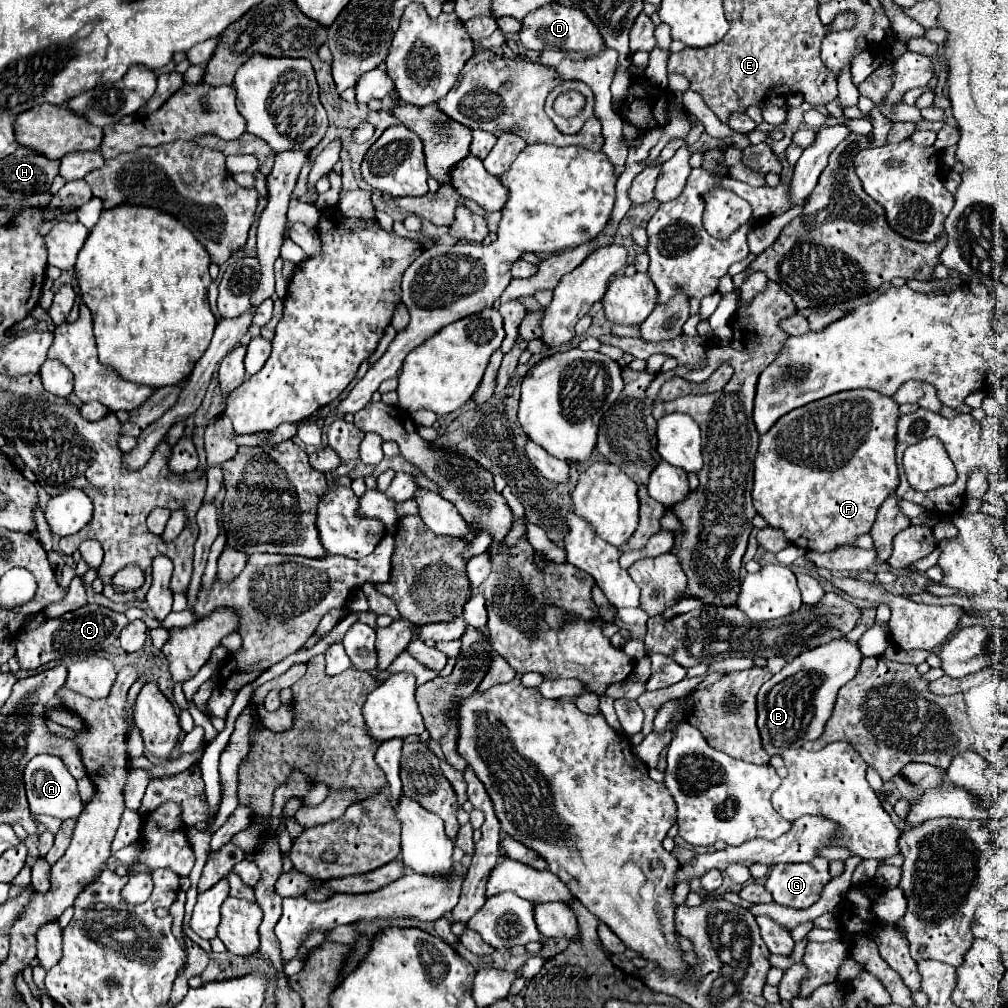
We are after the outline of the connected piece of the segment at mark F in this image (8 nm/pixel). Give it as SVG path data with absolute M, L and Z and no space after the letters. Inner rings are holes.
M845 390L841 394L833 394L833 398L823 398L821 402L811 402L807 406L801 406L797 410L791 410L789 414L785 414L785 418L777 420L775 426L769 430L769 434L761 436L761 444L755 456L755 484L753 484L753 506L757 510L759 516L765 518L765 522L771 528L779 528L783 530L785 538L805 550L813 550L819 554L827 554L827 552L835 552L843 546L855 546L855 540L863 534L869 534L875 518L877 518L877 510L879 506L885 502L885 498L895 492L897 484L899 484L899 472L897 472L897 458L895 458L895 434L897 434L897 420L899 420L899 406L897 402L893 402L893 396L885 396L877 390Z

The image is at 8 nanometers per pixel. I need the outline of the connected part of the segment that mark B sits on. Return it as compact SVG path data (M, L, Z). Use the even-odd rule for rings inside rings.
M847 638L831 640L787 660L785 668L767 680L757 694L757 728L767 754L777 756L787 748L799 748L809 740L817 740L823 734L823 726L833 710L833 702L841 686L855 678L859 672L863 654L859 642Z

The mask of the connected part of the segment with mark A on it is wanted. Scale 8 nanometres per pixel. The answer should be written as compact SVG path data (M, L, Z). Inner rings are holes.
M39 754L37 758L33 758L27 764L23 780L25 780L25 790L27 790L31 814L47 814L47 816L55 816L61 820L79 818L79 814L83 810L83 802L81 802L79 792L77 792L77 782L67 772L61 758L55 758L49 754Z

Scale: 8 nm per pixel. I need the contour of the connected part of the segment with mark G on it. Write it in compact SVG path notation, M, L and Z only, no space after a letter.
M819 856L811 862L773 866L767 874L765 888L773 894L777 904L807 908L819 900L823 886L829 880L829 862Z

